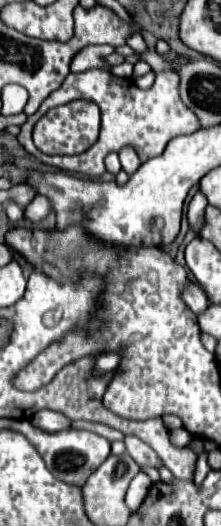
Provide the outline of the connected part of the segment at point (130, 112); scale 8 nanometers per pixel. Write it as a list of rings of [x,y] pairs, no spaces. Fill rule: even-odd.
[[[91,69],[91,71],[83,71],[83,73],[69,73],[65,83],[61,85],[61,89],[53,91],[53,95],[49,95],[41,107],[37,109],[37,113],[33,113],[25,125],[21,127],[21,133],[17,135],[19,143],[35,153],[41,155],[41,151],[37,151],[37,147],[33,145],[31,139],[31,129],[35,127],[35,123],[41,119],[41,115],[47,113],[47,109],[55,107],[55,105],[63,105],[67,101],[73,99],[91,99],[99,105],[101,109],[101,133],[99,133],[99,141],[89,147],[89,151],[81,153],[81,155],[73,155],[73,157],[61,157],[55,155],[55,161],[69,161],[71,163],[71,171],[89,175],[89,177],[99,177],[105,173],[105,165],[103,159],[107,153],[111,151],[119,151],[125,145],[133,145],[139,153],[141,161],[147,161],[151,157],[157,157],[163,153],[165,145],[179,135],[187,135],[199,129],[199,121],[193,115],[193,111],[189,111],[181,99],[179,99],[179,91],[177,91],[177,75],[173,75],[173,71],[159,71],[155,77],[155,83],[151,89],[141,91],[133,79],[121,79],[117,75],[113,75],[111,71],[99,71],[99,69]]]

